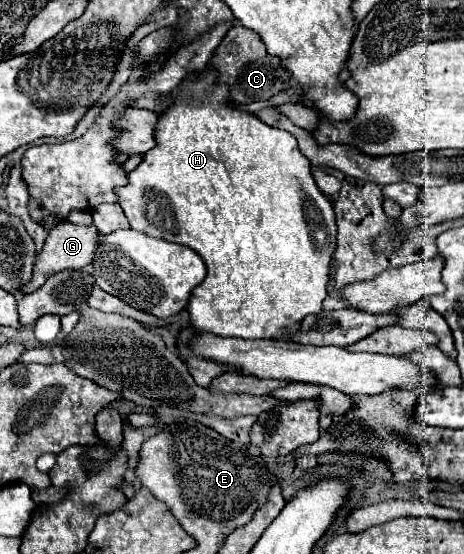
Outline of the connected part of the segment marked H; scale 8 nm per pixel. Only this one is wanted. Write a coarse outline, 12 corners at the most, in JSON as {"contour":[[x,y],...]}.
{"contour":[[211,66],[115,190],[193,248],[195,332],[281,338],[317,314],[333,206],[297,140]]}

